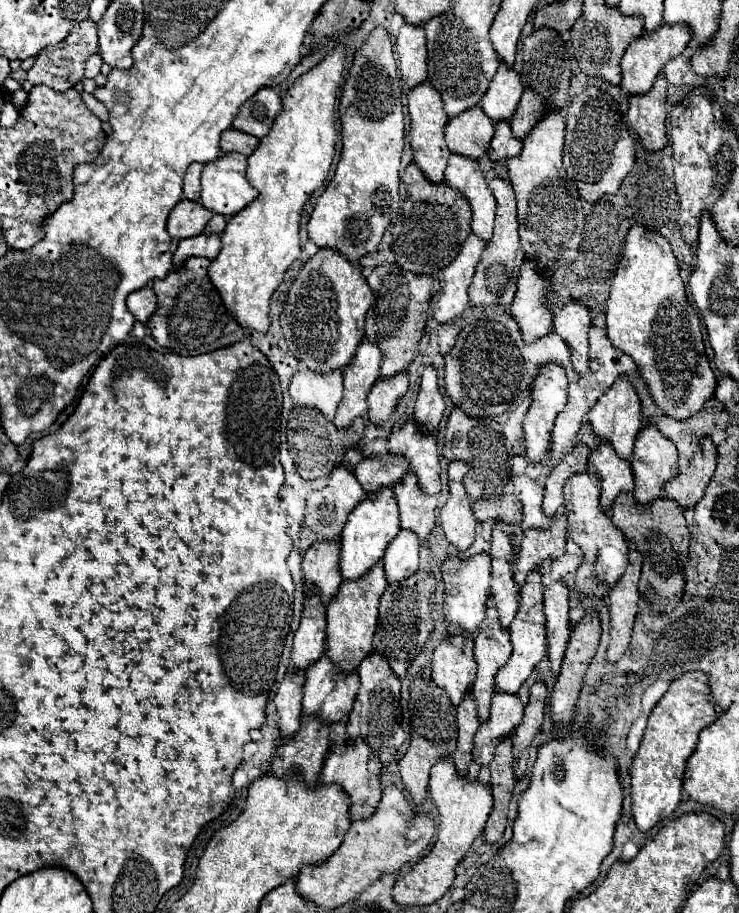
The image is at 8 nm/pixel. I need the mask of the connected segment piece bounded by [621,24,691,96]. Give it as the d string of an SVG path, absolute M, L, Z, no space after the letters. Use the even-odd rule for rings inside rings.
M661 24L659 32L653 32L651 36L647 36L647 32L643 32L639 38L635 38L629 44L629 48L621 60L623 94L631 96L631 94L643 94L643 92L651 90L651 86L653 86L657 74L663 70L665 62L679 56L683 52L683 48L687 48L689 40L691 40L691 34L687 32L687 28L683 28L683 24Z

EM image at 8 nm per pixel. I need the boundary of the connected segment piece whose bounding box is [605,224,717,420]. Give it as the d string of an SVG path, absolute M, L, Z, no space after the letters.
M633 224L625 236L625 246L621 260L617 264L615 276L609 286L609 298L607 298L607 308L605 308L605 318L607 318L607 336L613 342L615 348L623 350L629 354L643 380L647 382L651 396L655 404L671 418L691 418L697 414L703 404L713 396L717 380L715 374L709 366L705 346L703 346L703 336L701 336L701 324L697 310L689 302L685 294L683 280L679 276L679 264L673 254L673 248L663 234L645 228L643 224Z

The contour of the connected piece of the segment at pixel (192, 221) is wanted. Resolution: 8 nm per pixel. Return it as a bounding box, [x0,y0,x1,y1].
[167,200,211,238]

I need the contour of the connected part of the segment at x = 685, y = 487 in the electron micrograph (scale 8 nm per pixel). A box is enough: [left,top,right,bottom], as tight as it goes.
[663,436,717,508]

